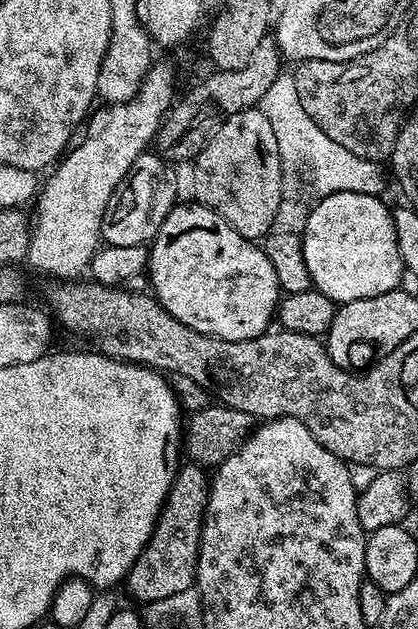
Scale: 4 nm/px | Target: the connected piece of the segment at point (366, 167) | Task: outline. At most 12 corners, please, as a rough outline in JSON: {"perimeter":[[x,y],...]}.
{"perimeter":[[282,72],[258,107],[289,193],[383,193],[385,165],[358,158],[303,109]]}

